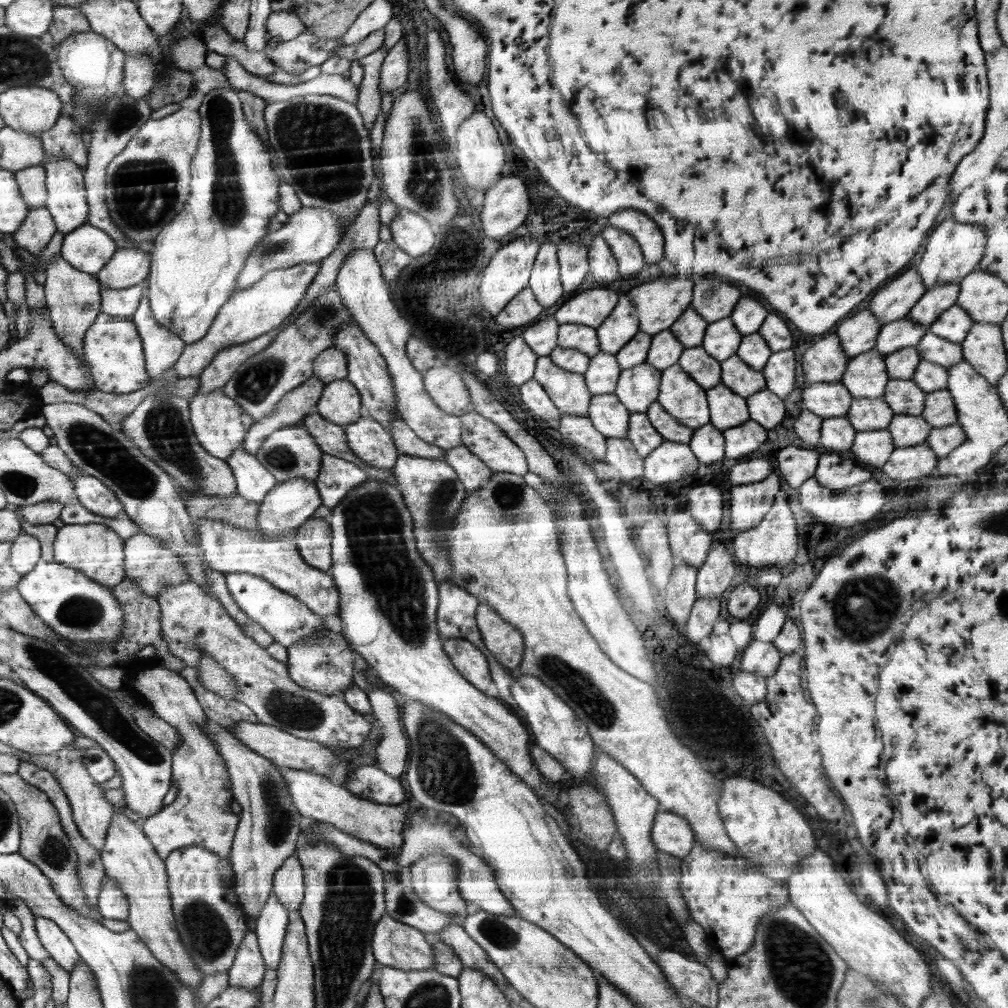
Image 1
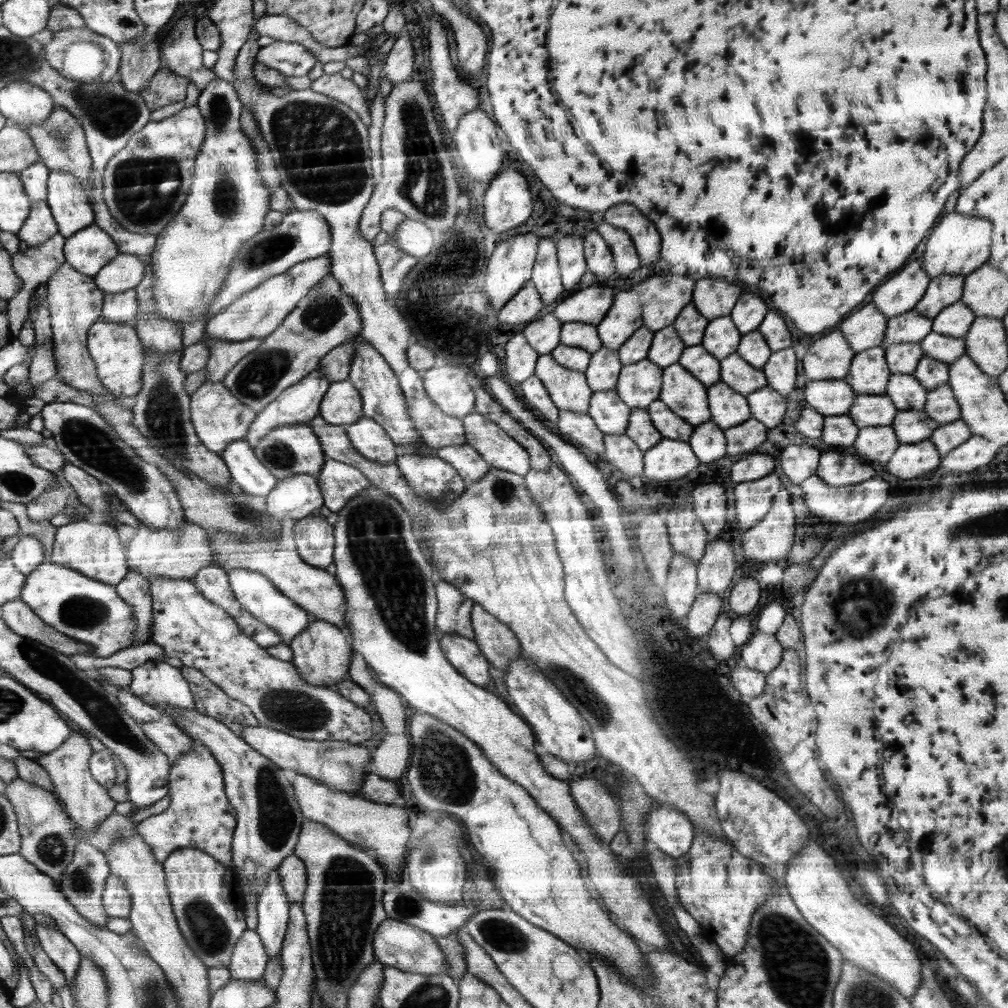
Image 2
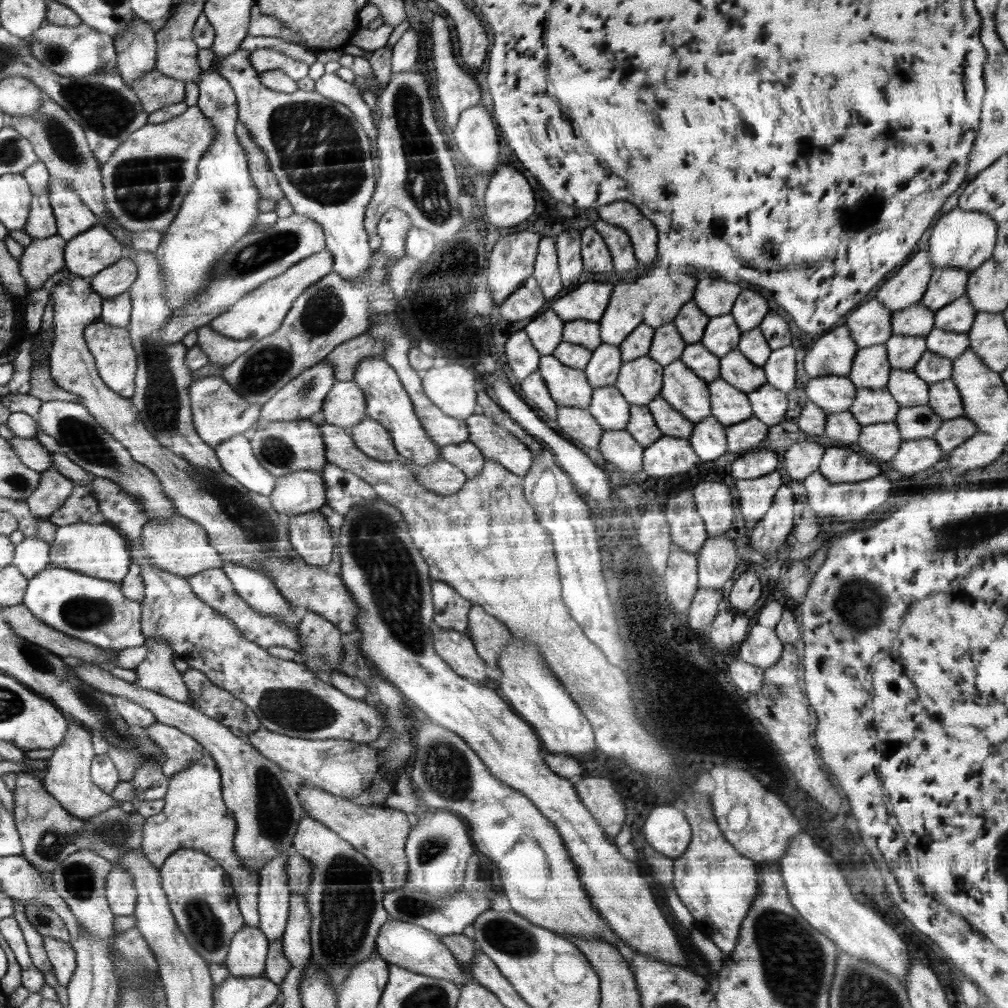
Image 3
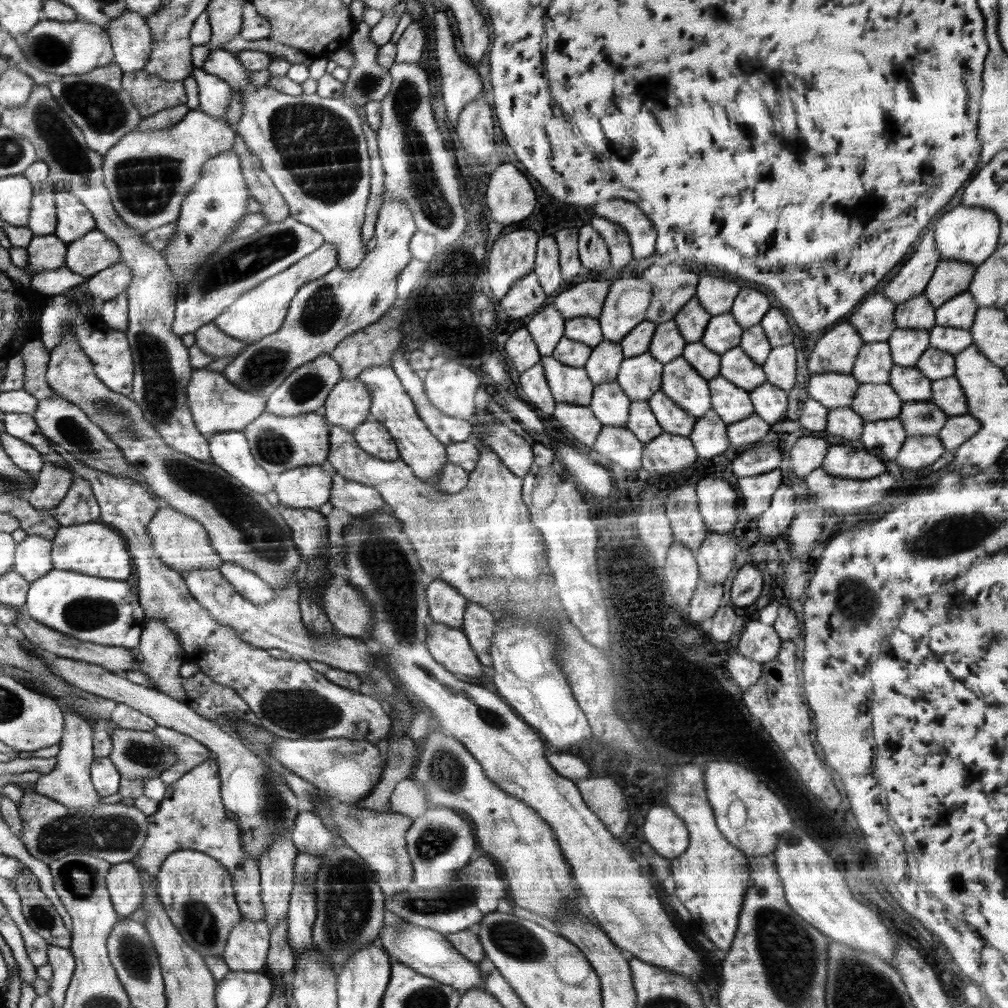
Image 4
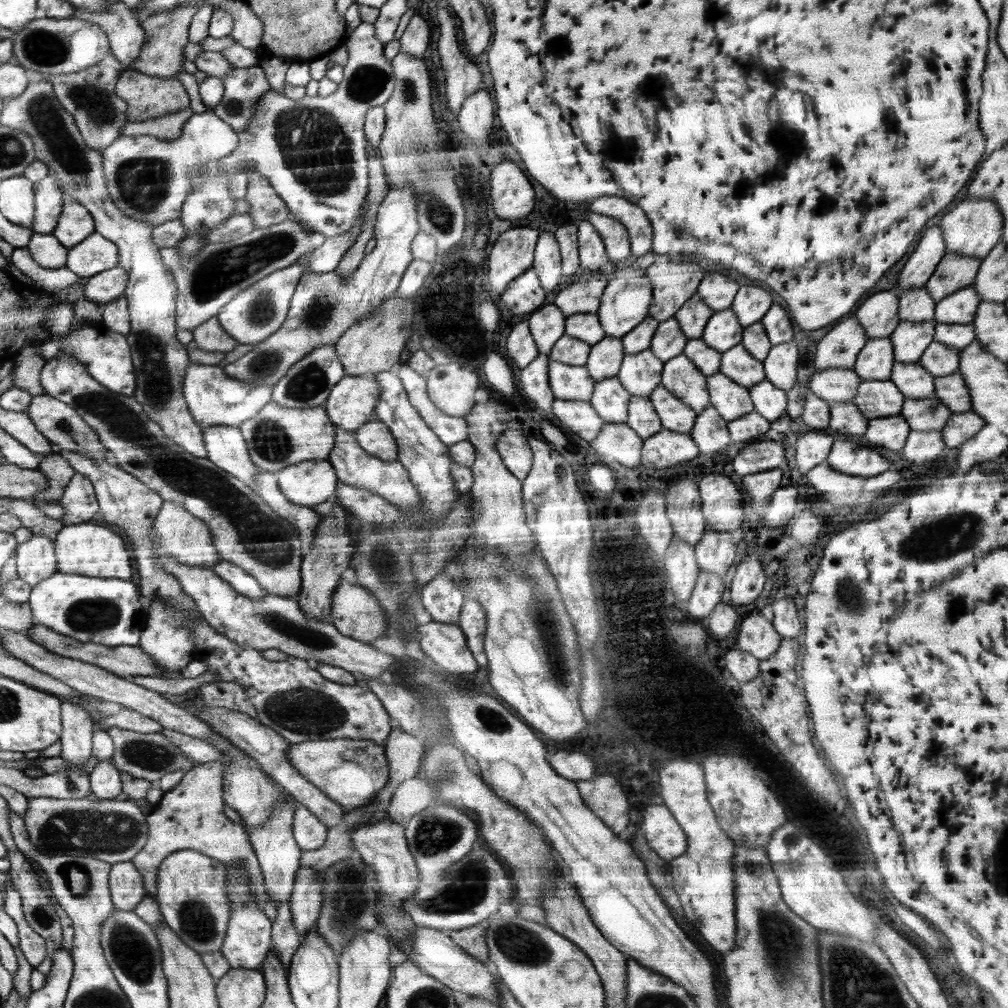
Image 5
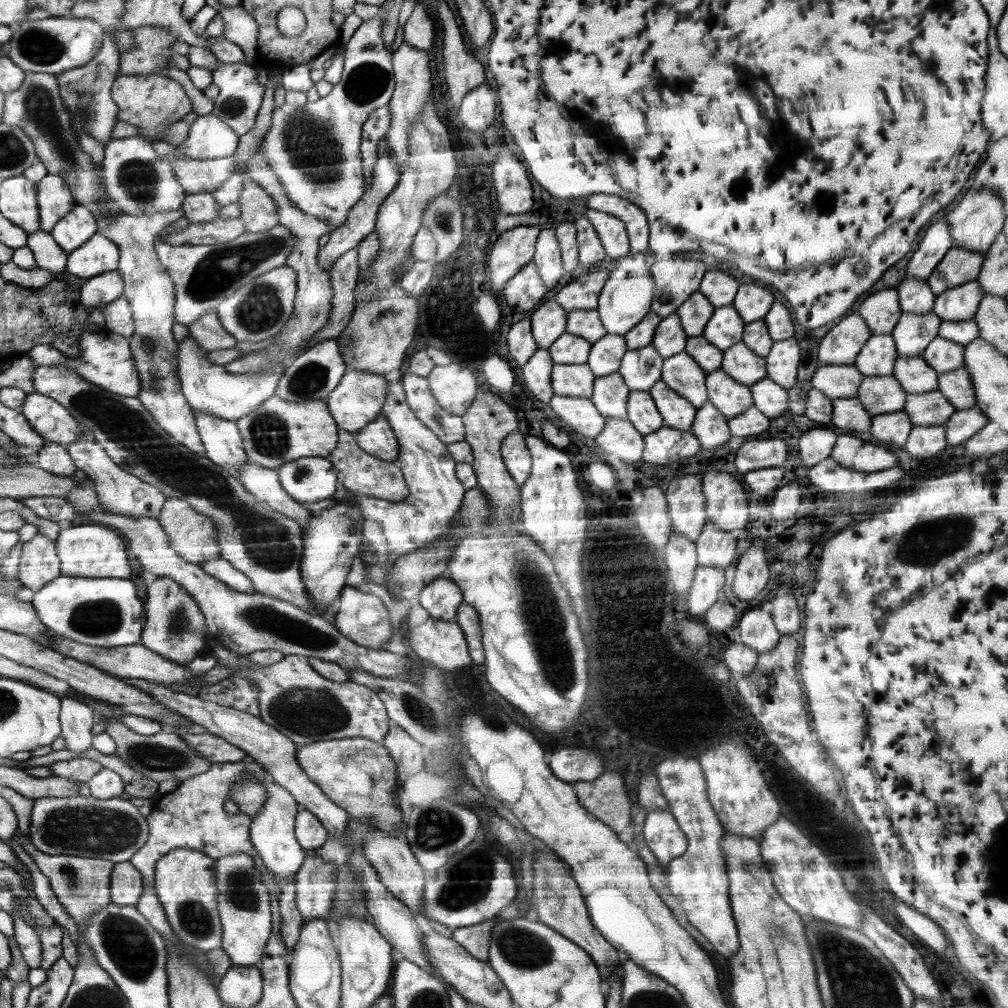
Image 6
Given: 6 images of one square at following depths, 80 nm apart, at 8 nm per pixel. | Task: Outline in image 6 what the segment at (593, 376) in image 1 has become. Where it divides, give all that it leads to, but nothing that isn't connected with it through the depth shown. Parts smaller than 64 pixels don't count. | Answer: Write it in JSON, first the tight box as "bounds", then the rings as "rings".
{"bounds":[585,332,627,377],"rings":[[[606,332],[600,341],[592,344],[585,362],[596,377],[606,376],[619,370],[622,357],[627,352],[624,335]]]}

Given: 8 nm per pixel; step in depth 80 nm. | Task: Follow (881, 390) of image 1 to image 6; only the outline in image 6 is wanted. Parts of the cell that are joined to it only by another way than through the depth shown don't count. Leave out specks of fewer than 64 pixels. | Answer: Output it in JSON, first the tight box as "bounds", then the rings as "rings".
{"bounds":[855,333,897,376],"rings":[[[891,333],[872,334],[860,349],[855,365],[863,376],[890,376],[893,374],[897,350]]]}

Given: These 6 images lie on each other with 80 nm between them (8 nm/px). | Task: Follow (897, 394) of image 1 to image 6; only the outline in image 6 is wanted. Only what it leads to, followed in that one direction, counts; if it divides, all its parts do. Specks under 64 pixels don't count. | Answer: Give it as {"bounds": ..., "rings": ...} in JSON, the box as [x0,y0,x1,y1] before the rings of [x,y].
{"bounds":[892,357,939,394],"rings":[[[897,357],[892,376],[907,393],[922,394],[938,388],[939,372],[922,358]]]}

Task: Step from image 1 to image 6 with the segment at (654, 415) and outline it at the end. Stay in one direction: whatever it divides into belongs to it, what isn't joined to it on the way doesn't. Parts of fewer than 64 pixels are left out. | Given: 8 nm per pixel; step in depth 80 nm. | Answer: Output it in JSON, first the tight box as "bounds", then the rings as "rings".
{"bounds":[649,379,697,431],"rings":[[[662,379],[652,386],[649,393],[663,420],[663,427],[672,427],[683,431],[690,430],[697,409],[691,402],[688,402],[688,399],[682,398]]]}

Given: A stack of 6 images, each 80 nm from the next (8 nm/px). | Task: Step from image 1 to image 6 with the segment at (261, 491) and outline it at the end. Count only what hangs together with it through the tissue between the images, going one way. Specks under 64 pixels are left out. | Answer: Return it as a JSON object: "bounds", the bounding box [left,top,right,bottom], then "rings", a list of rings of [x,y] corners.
{"bounds":[195,412,248,474],"rings":[[[204,412],[195,414],[195,418],[200,438],[206,447],[204,456],[233,474],[244,463],[248,463],[247,451],[244,450],[244,443],[235,422],[214,418],[212,414]]]}

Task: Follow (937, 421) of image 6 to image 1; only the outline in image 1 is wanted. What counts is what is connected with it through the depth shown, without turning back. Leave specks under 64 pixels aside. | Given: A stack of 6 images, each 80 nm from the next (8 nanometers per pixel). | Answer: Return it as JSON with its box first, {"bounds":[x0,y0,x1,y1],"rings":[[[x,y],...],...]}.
{"bounds":[887,414,933,448],"rings":[[[895,414],[887,429],[895,446],[906,448],[926,442],[933,426],[929,425],[922,415]]]}

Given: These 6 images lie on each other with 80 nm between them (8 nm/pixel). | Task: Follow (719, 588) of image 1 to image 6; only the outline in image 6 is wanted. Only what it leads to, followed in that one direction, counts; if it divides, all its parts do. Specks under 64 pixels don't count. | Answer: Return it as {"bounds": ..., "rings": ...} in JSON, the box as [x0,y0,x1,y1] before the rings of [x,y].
{"bounds":[694,523,737,570],"rings":[[[706,523],[694,541],[699,566],[712,566],[722,570],[732,564],[736,555],[737,540],[728,532]]]}

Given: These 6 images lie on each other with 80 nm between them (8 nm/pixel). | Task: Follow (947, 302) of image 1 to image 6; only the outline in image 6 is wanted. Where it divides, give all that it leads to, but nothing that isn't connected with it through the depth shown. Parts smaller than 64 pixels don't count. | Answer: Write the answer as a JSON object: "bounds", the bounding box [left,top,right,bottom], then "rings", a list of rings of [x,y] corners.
{"bounds":[927,246,983,295],"rings":[[[953,246],[927,278],[930,290],[939,295],[973,281],[979,276],[983,261],[983,253]]]}

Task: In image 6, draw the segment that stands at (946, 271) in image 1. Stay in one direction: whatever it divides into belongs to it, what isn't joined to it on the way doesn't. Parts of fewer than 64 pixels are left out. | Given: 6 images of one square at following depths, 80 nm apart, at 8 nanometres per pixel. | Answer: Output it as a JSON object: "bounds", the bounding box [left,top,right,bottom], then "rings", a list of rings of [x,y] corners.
{"bounds":[945,187,1006,254],"rings":[[[971,187],[967,194],[964,194],[956,208],[945,217],[951,228],[954,247],[962,247],[966,250],[984,254],[988,247],[992,246],[994,239],[1002,232],[1006,220],[1006,211],[1004,210],[1002,198],[992,189],[975,189]]]}

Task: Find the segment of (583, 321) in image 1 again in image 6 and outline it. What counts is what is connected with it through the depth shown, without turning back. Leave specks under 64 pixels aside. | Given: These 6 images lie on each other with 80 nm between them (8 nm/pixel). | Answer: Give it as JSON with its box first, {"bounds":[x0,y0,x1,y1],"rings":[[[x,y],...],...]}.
{"bounds":[555,267,609,312],"rings":[[[599,267],[584,271],[556,294],[555,302],[566,312],[572,310],[596,310],[600,292],[609,278],[609,270]]]}

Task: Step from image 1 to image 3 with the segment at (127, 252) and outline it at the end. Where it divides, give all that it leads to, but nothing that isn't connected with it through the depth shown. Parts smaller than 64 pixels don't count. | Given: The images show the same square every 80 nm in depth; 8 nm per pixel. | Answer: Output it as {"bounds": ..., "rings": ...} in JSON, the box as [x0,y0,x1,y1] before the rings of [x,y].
{"bounds":[92,256,139,299],"rings":[[[125,256],[92,277],[92,287],[103,299],[119,296],[131,289],[139,278],[139,264]]]}

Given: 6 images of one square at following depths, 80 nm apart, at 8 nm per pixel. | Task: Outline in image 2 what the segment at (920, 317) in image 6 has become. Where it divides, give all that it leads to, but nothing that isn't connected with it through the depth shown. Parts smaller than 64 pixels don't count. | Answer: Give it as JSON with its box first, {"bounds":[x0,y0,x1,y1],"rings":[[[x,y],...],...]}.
{"bounds":[885,342,924,375],"rings":[[[895,342],[885,350],[885,359],[891,374],[912,375],[924,355],[920,343],[913,342]]]}

